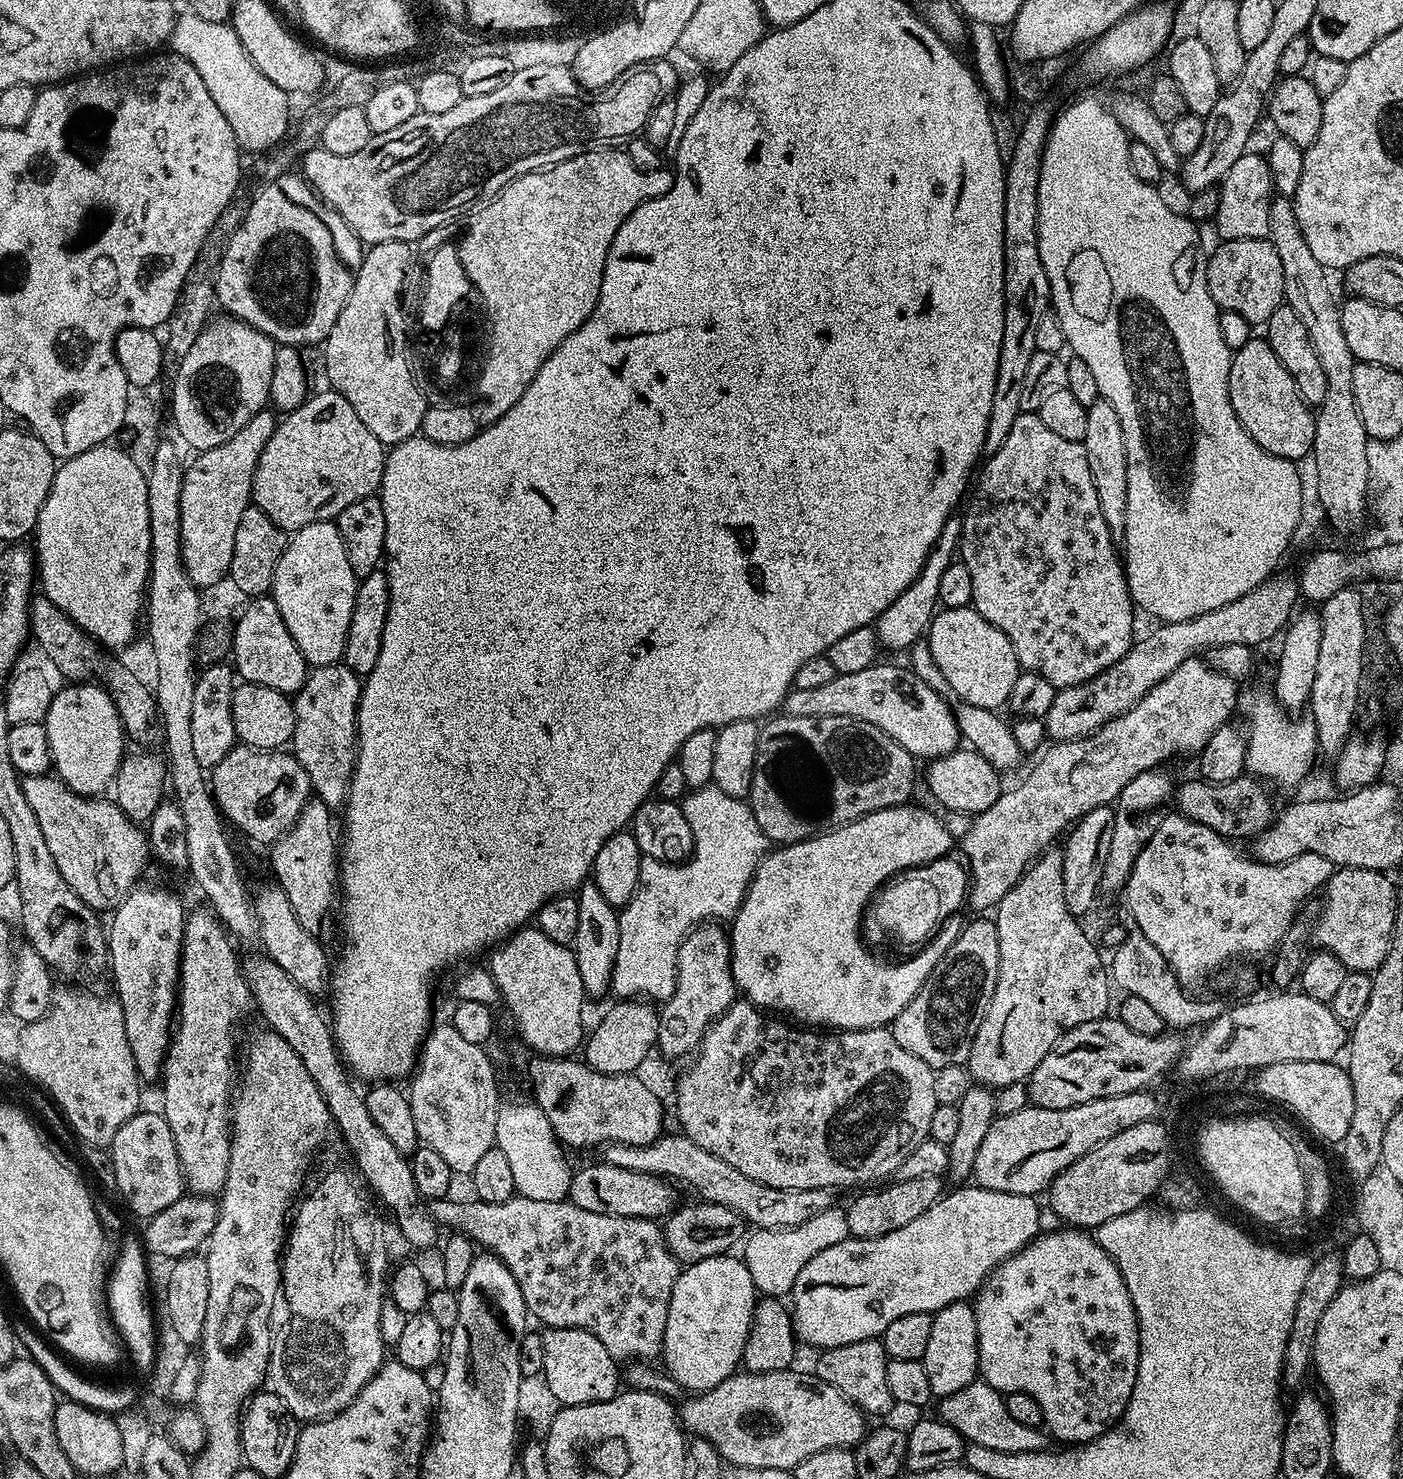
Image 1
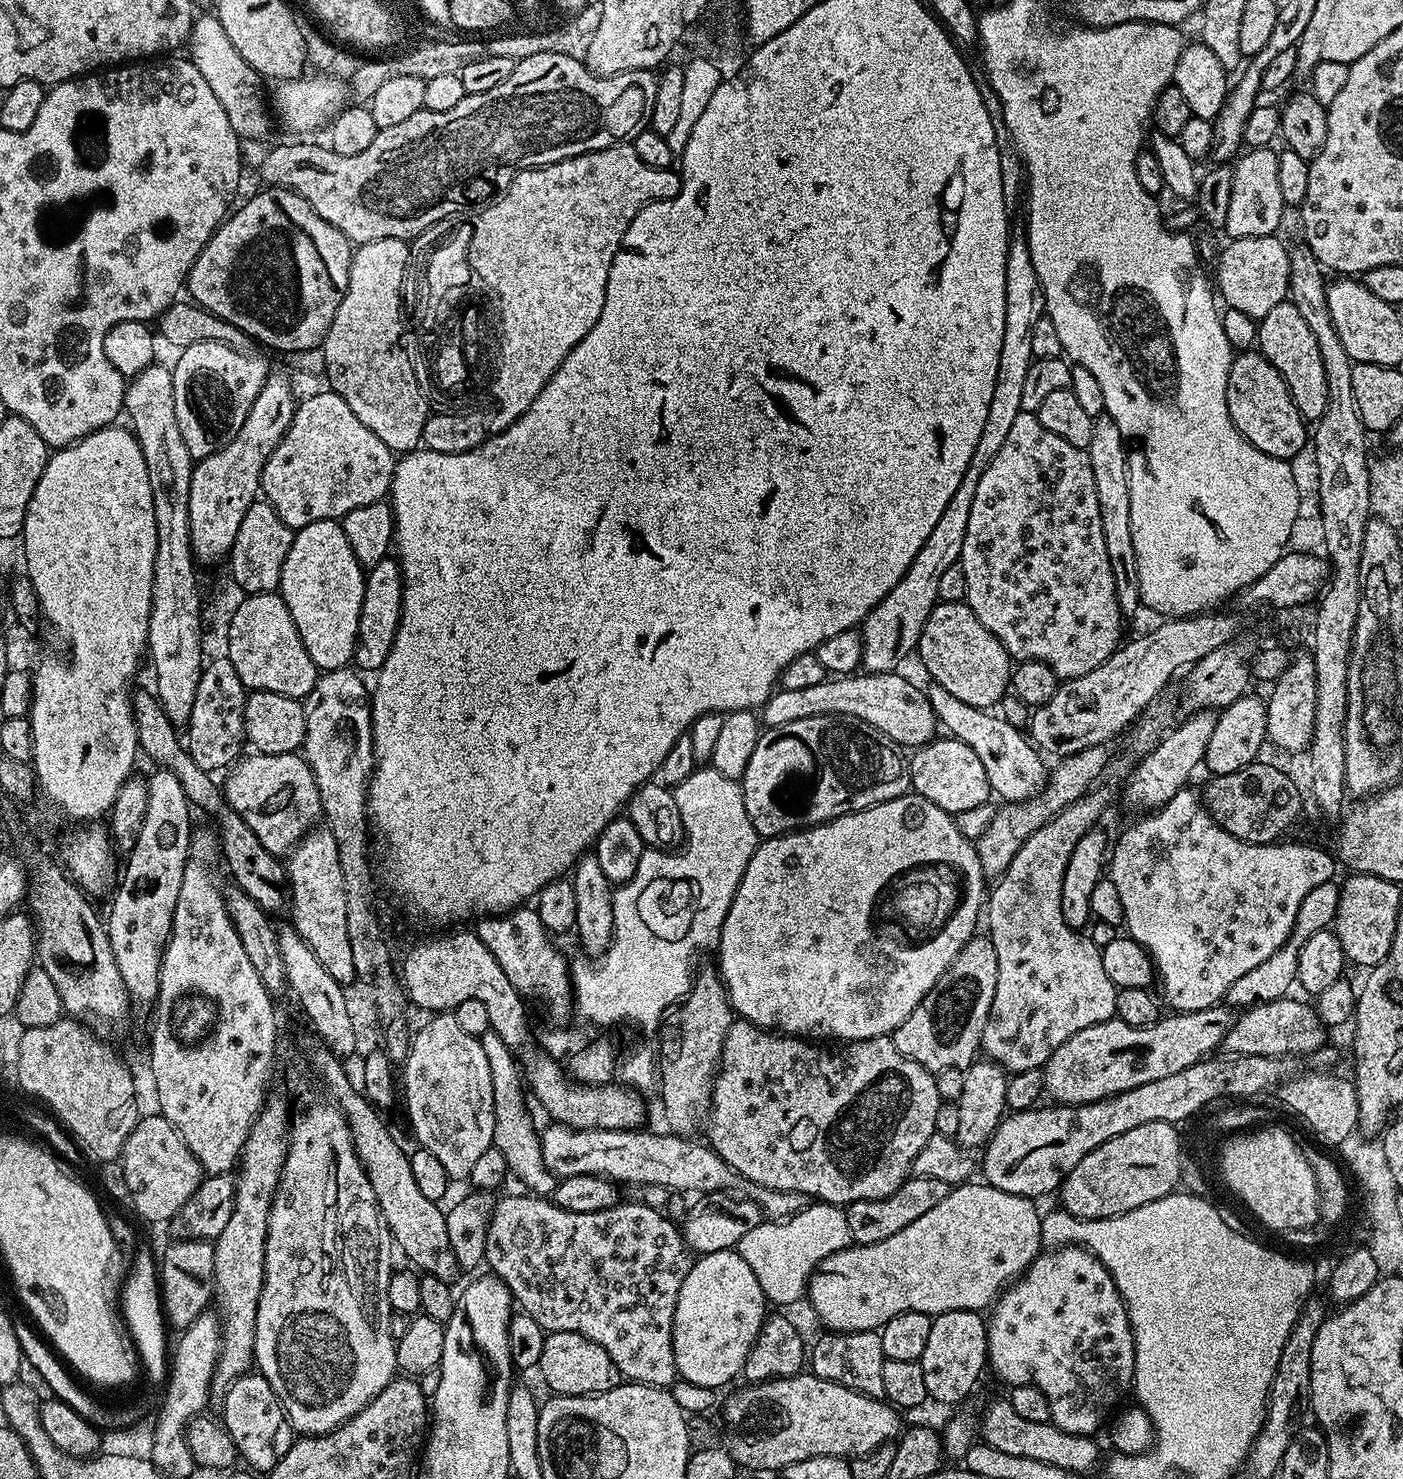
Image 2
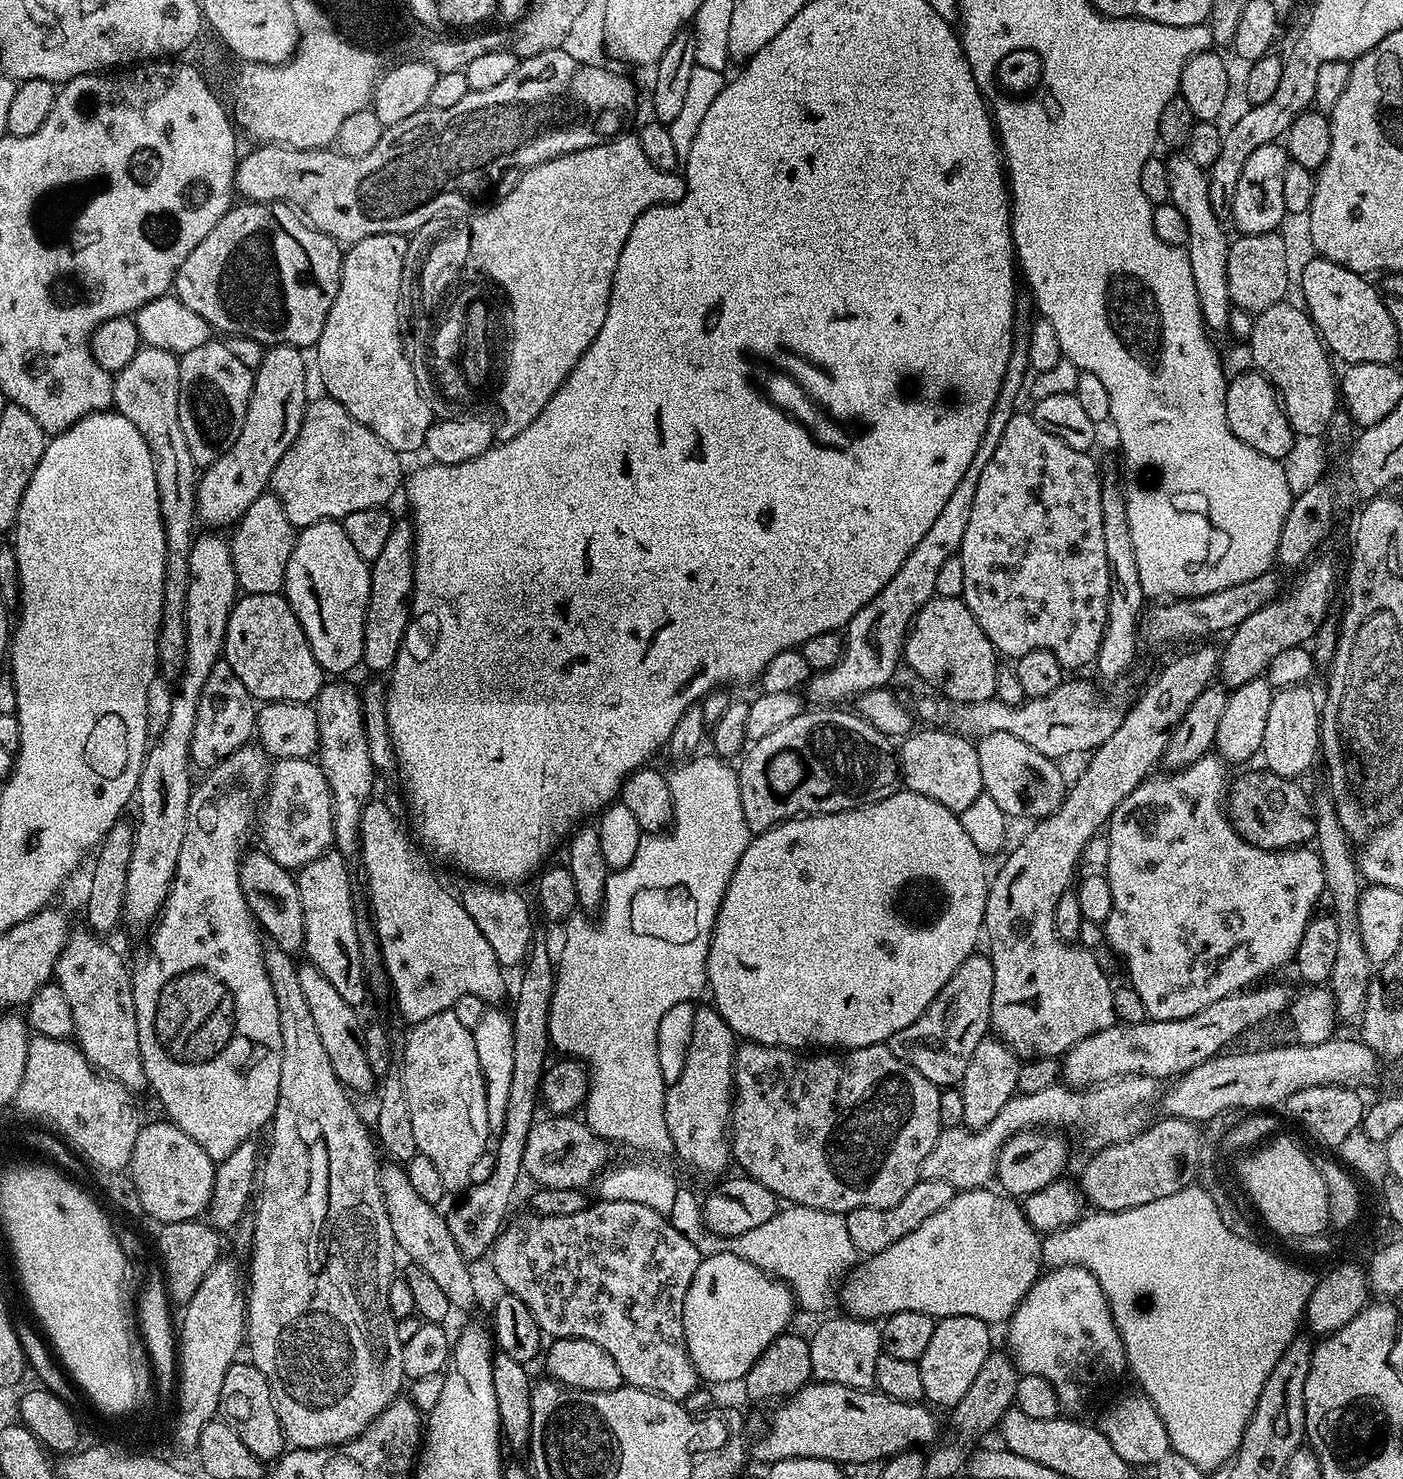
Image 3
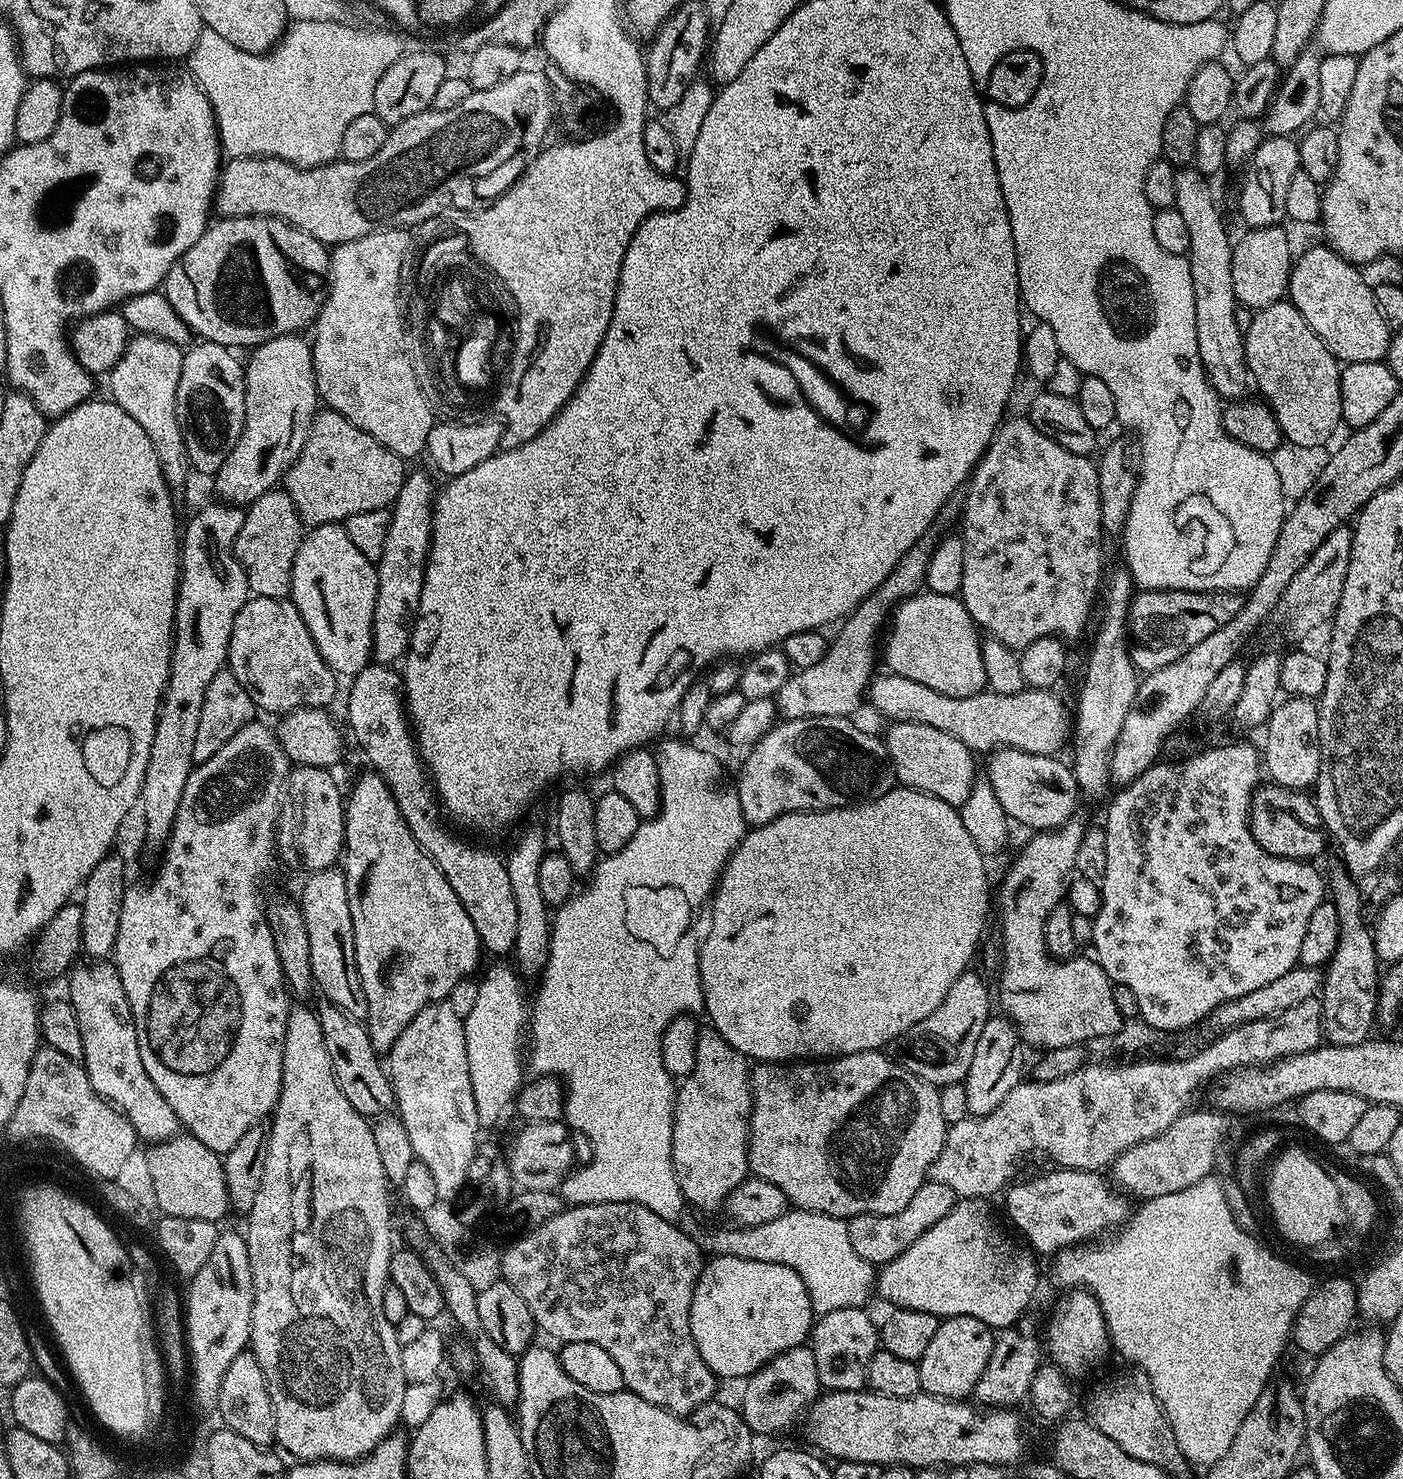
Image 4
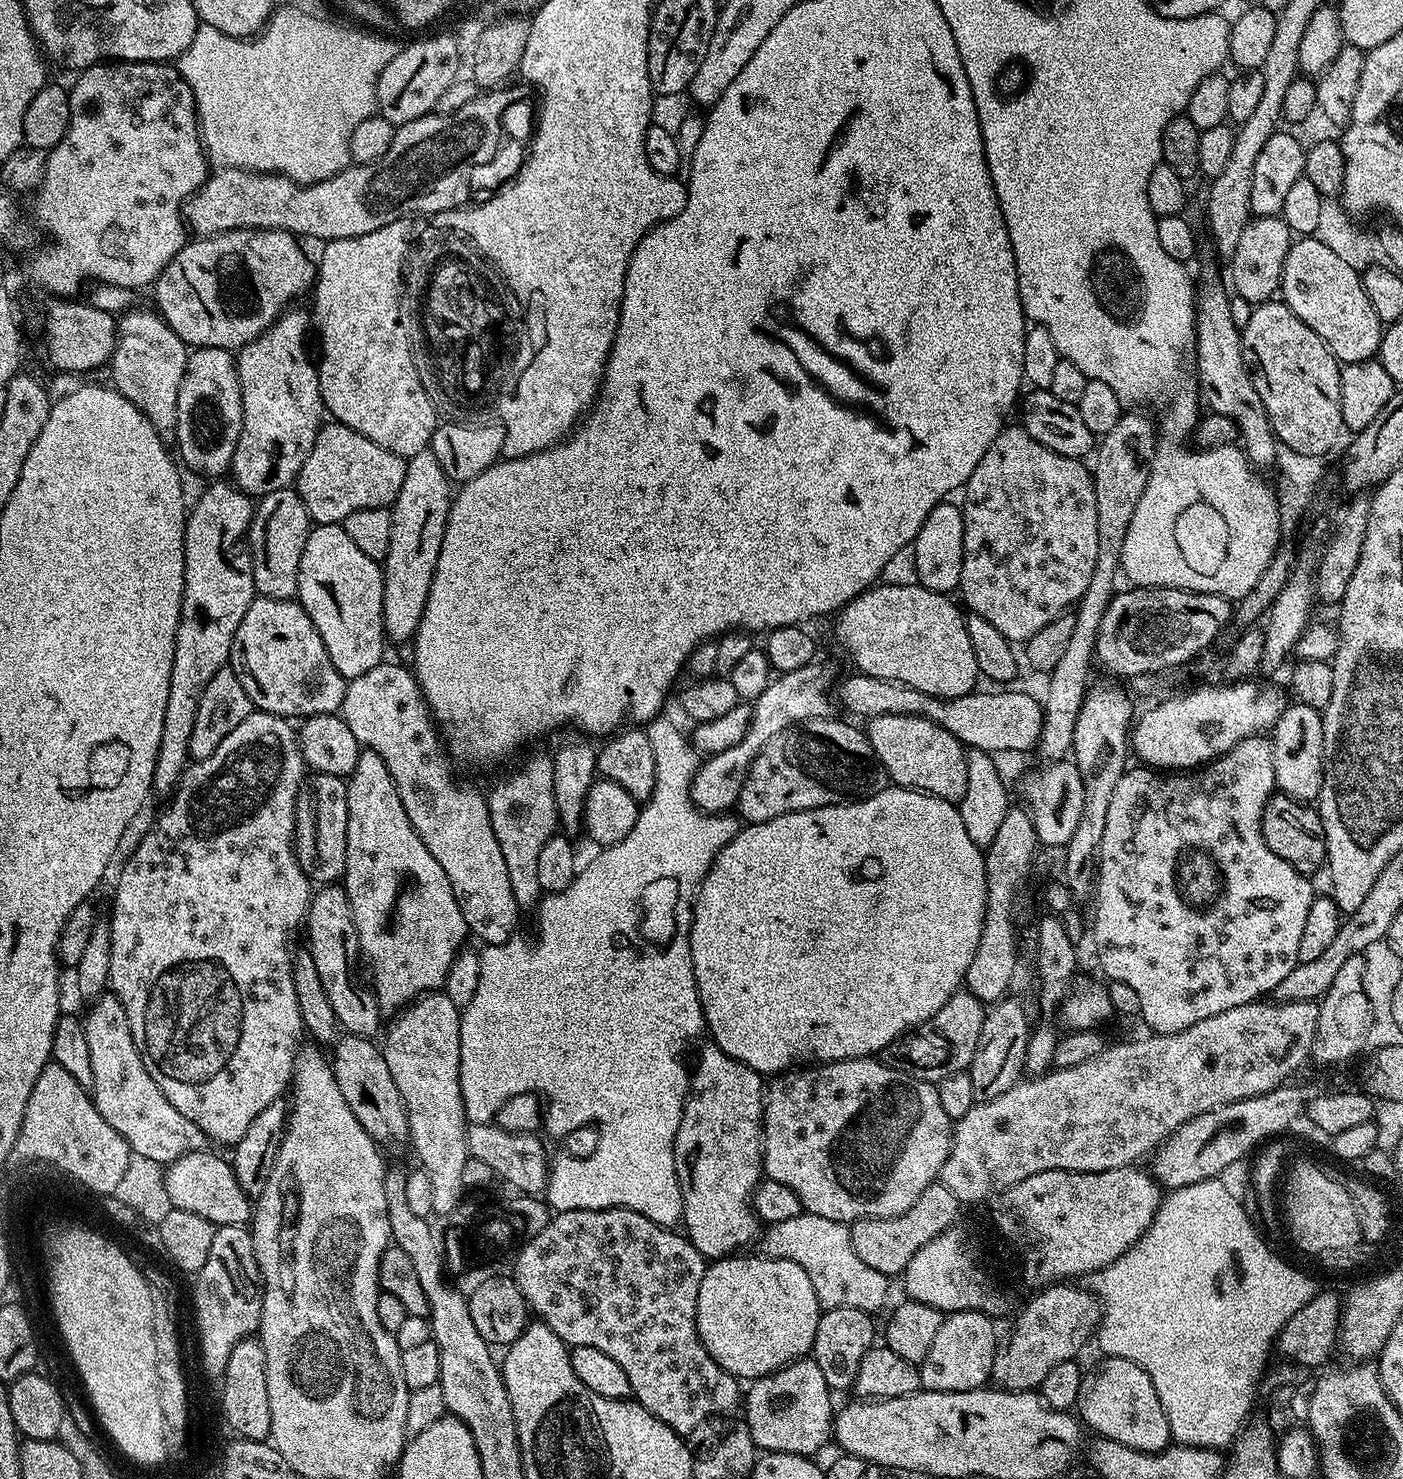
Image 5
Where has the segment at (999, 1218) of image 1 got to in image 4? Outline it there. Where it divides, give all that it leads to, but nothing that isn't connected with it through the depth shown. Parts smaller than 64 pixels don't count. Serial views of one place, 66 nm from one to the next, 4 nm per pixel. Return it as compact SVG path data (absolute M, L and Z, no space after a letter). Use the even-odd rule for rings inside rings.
M967 1198L957 1199L955 1206L950 1210L950 1214L946 1214L946 1218L942 1218L942 1222L934 1222L934 1226L930 1226L930 1230L926 1230L926 1234L922 1234L922 1238L918 1238L918 1242L914 1242L906 1250L902 1250L902 1254L898 1254L898 1258L894 1258L889 1264L883 1265L878 1272L878 1292L885 1296L896 1308L909 1308L910 1310L922 1310L929 1312L941 1318L950 1316L969 1316L970 1318L978 1318L978 1322L986 1322L986 1326L990 1326L993 1330L1003 1330L1013 1327L1025 1315L1024 1312L1032 1304L1032 1295L1036 1292L1036 1287L1040 1284L1040 1272L1036 1269L1037 1257L1031 1248L1023 1243L1015 1244L1002 1229L996 1225L996 1220L992 1217L992 1208L987 1199L969 1200Z

